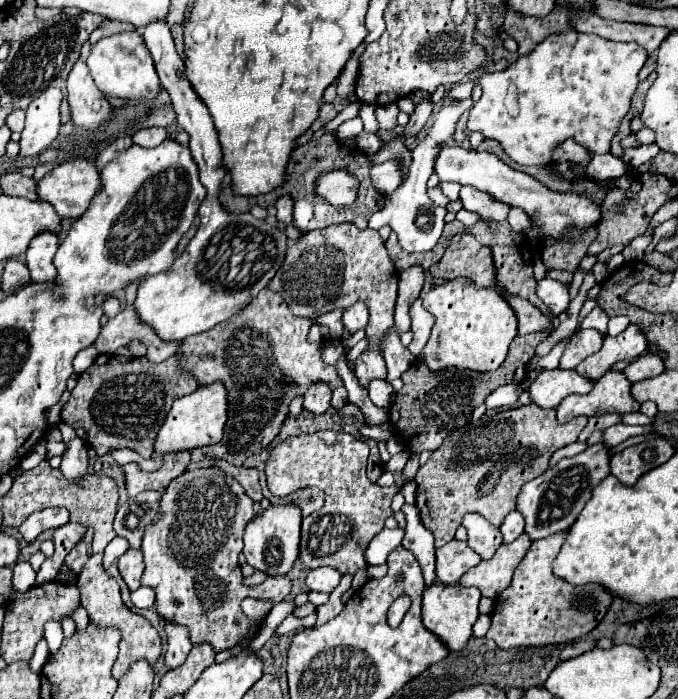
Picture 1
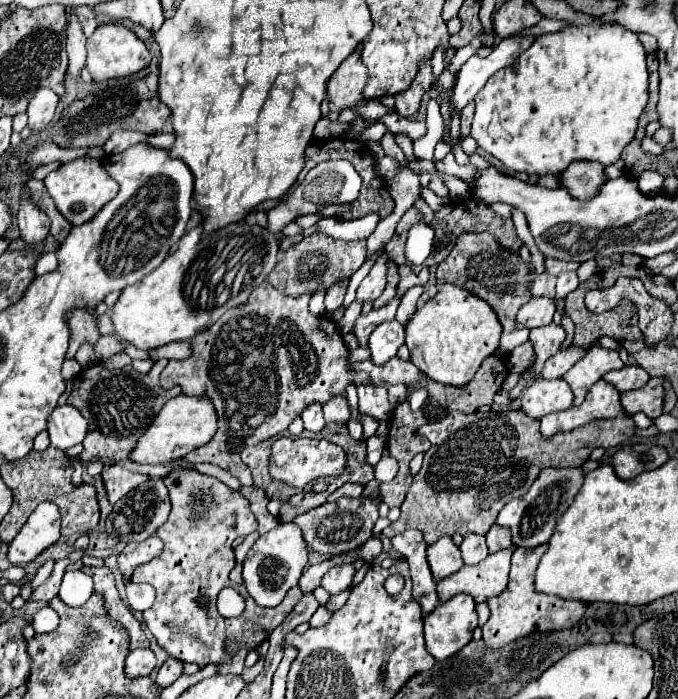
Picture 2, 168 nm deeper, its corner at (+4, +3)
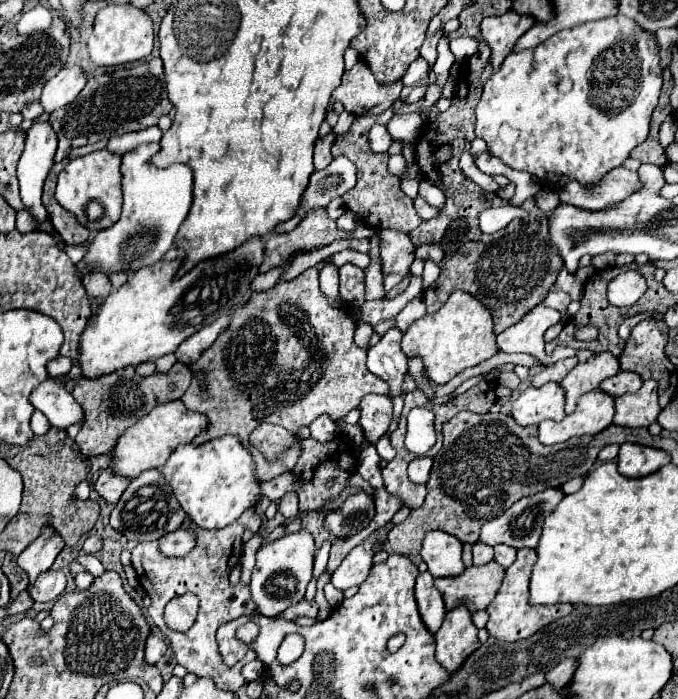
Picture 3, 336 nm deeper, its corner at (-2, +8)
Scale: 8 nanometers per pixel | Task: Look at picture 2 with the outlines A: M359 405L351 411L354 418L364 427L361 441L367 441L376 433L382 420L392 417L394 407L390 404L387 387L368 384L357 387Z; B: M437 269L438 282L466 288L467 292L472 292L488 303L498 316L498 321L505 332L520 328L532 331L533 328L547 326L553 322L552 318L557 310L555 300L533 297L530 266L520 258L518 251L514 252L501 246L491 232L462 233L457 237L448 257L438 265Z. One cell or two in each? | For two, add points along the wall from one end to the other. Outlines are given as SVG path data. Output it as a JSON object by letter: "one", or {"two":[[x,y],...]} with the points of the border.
{"A":{"two":[[357,409],[360,413],[373,417],[378,423]]},"B":{"two":[[532,296],[515,313],[515,328]]}}

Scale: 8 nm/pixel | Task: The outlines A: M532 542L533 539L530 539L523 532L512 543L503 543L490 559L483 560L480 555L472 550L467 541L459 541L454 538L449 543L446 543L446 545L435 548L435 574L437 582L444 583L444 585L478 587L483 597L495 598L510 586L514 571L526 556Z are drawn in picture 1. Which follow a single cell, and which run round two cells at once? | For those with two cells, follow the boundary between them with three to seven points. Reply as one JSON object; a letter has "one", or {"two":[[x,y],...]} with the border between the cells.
{"A":{"two":[[482,559],[459,579],[458,584]]}}

